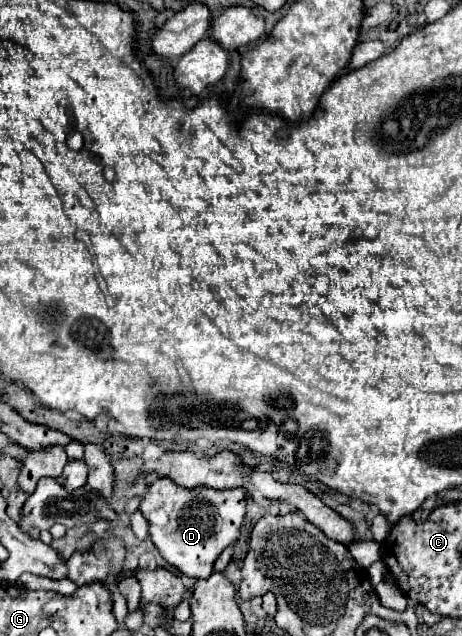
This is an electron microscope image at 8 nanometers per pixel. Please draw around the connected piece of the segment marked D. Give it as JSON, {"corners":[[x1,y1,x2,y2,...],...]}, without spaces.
{"corners":[[157,479,149,485,139,509,151,523,151,541,161,557,187,577,207,579,221,551,239,539,239,529,245,519,245,497,245,489,241,487,223,491,209,487,183,489,171,479]]}

